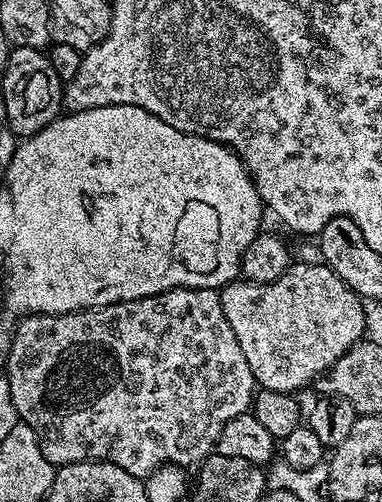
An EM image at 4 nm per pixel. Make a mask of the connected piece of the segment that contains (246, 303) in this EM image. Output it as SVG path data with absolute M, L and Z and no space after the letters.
M294 261L279 280L258 286L235 284L228 291L229 297L228 294L224 297L223 316L227 316L227 324L231 324L231 332L235 332L235 340L239 340L239 348L243 348L243 356L247 356L247 365L251 367L253 381L260 389L288 394L298 392L308 382L309 385L316 383L339 356L366 337L366 303L361 295L350 290L330 266L317 262Z

